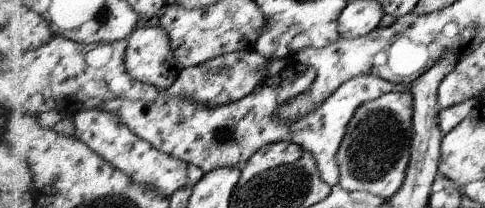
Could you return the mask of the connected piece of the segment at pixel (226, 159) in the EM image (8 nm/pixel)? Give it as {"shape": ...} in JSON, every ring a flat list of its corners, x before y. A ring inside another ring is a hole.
{"shape":[[291,60,289,65,276,75,266,76,254,93,246,95,240,101,220,105,220,107,196,104,194,101,186,100,186,97,165,99,163,96,151,105,144,100,134,102,118,97,98,107,100,111,110,111,114,115,120,115,130,129,152,142,159,150,198,165,206,173,212,173,214,169,220,169,220,167,243,166,264,148,264,145,278,141,298,144,310,151,312,157,316,157,320,177,329,186,334,186,339,183,340,176,339,147,347,135,348,125,352,117,355,117,356,111,366,101,378,99,390,92,410,91,410,89,402,84,394,85,374,74,359,75,340,85,320,107,300,117,298,121,280,119,276,111,288,99,311,89,317,75,318,71,314,67]]}

